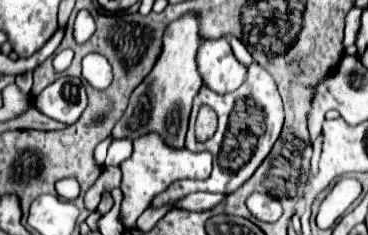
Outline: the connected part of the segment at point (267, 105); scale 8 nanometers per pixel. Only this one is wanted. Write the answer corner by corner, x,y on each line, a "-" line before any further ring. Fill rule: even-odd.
252,63
248,67
246,81
242,83
242,87
238,87
232,93
218,95
218,93
210,91
208,87
202,87
202,91
194,99
194,109
190,115
190,129
186,135
186,147
190,151
204,151
204,149
212,151
212,155
214,155
212,175
206,181
190,181
190,179
174,181
164,193
160,193
152,199
150,207
164,207
172,201
184,199
186,195
190,195
194,191
208,191
208,193
222,193
222,195
234,193
238,187
242,187
254,175
254,171
260,167
262,159
270,153
274,141
278,139
278,135
282,131
282,121
284,121
284,109
282,109
282,99
278,95
276,83
274,83
272,75
266,69
262,69
258,63
-
200,105
210,105
218,115
218,129
204,143
196,141
196,133
194,133
196,113
198,113

